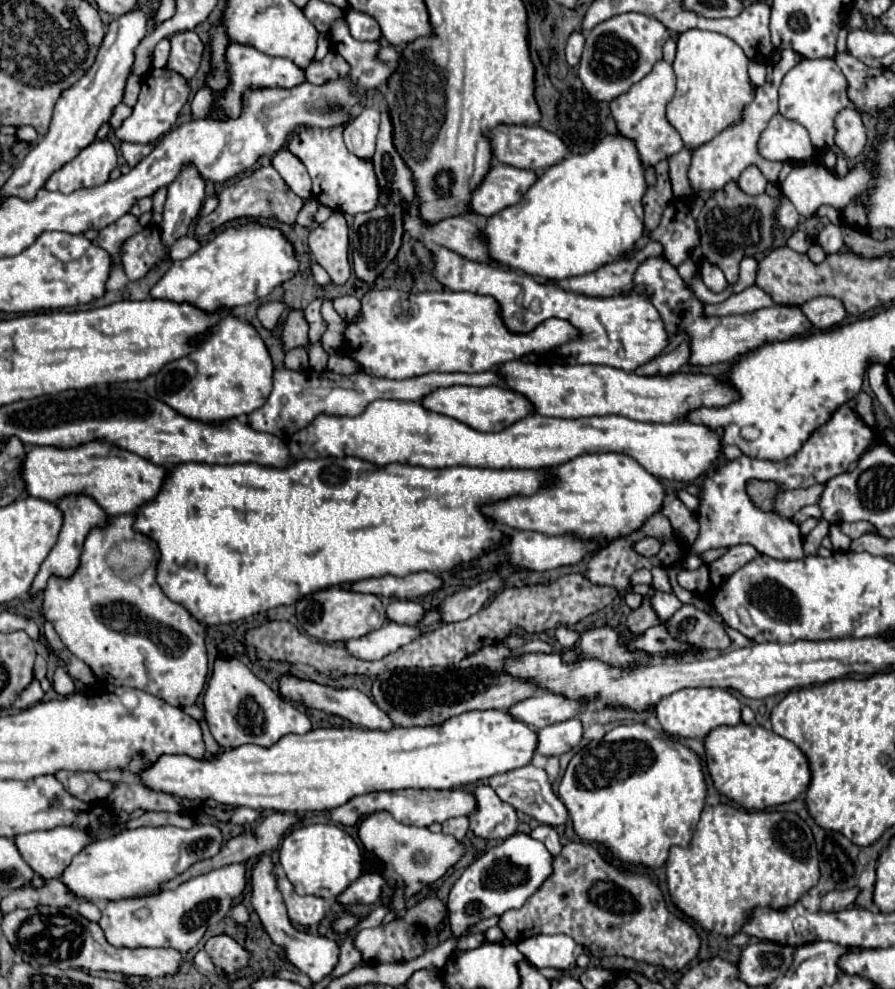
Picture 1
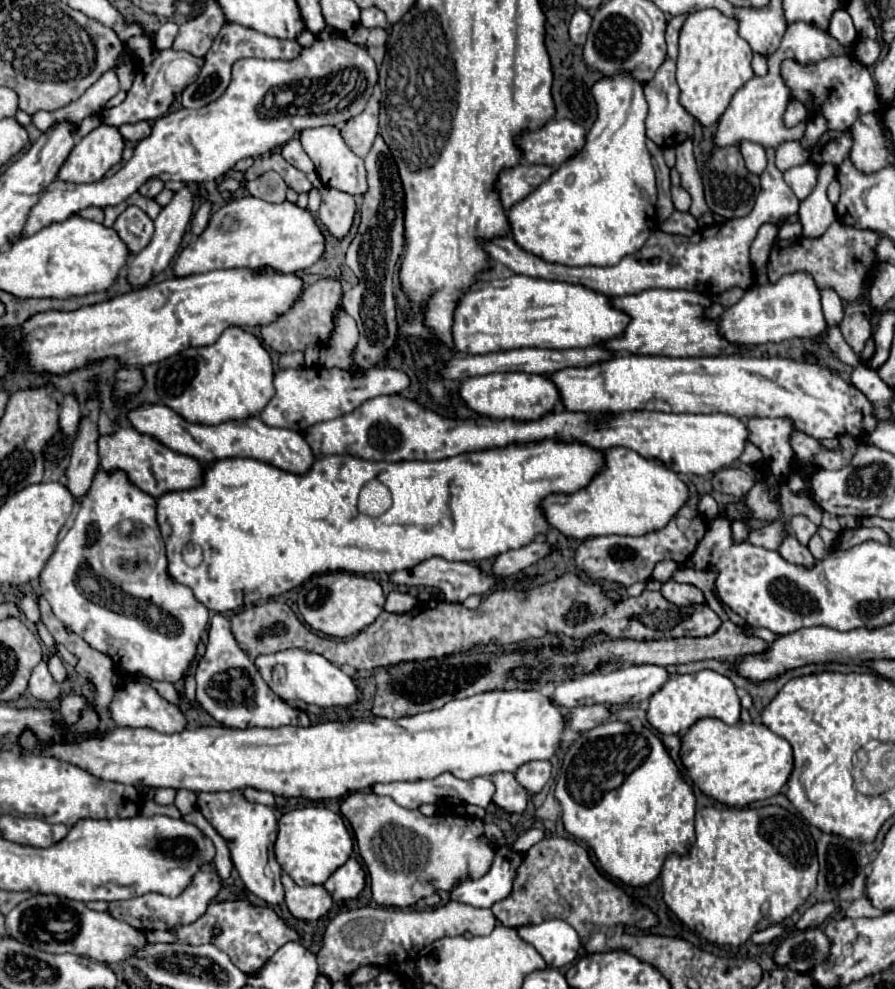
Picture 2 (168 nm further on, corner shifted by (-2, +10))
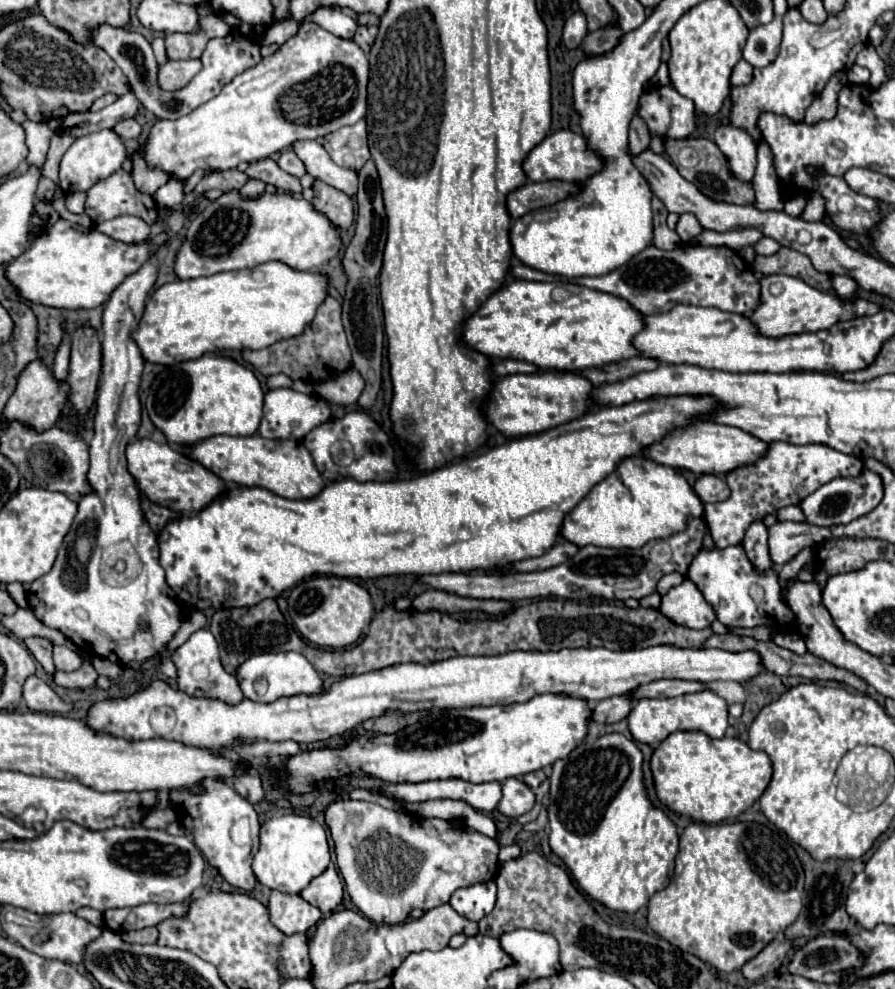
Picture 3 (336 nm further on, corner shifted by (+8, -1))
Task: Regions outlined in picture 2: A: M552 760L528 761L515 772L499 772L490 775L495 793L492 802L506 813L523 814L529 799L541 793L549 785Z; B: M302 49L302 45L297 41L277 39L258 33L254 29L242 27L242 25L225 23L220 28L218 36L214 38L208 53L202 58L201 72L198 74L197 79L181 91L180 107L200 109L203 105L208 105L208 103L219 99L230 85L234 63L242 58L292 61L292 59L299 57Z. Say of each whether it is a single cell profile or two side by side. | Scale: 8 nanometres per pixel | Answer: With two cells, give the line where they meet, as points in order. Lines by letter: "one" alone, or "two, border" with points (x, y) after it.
A: two, border (513, 772), (513, 777), (530, 798)
B: one

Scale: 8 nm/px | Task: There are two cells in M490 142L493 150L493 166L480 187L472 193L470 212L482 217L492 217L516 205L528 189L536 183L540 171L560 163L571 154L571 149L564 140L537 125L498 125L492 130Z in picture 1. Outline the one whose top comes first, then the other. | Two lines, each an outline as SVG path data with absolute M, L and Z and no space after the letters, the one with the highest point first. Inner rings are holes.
M539 124L531 126L498 125L492 130L490 142L495 162L537 173L557 165L557 163L560 163L560 161L571 154L571 149L561 137L556 135L556 133L543 129Z
M494 161L480 187L472 193L470 212L487 218L516 205L538 177L537 172Z

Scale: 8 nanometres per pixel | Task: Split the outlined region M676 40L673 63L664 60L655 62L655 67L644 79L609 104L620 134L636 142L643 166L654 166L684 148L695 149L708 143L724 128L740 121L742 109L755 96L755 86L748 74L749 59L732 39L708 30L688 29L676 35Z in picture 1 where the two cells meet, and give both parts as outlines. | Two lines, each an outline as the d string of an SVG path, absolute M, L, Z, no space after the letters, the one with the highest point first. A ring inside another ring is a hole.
M688 29L676 35L676 40L677 50L671 65L677 81L666 115L685 148L695 149L740 121L742 109L753 101L755 86L748 74L749 59L732 39L708 30Z
M660 60L627 94L620 95L609 104L620 134L636 142L643 166L654 166L659 161L668 160L685 148L682 137L669 123L666 115L668 103L674 98L676 81L671 63Z

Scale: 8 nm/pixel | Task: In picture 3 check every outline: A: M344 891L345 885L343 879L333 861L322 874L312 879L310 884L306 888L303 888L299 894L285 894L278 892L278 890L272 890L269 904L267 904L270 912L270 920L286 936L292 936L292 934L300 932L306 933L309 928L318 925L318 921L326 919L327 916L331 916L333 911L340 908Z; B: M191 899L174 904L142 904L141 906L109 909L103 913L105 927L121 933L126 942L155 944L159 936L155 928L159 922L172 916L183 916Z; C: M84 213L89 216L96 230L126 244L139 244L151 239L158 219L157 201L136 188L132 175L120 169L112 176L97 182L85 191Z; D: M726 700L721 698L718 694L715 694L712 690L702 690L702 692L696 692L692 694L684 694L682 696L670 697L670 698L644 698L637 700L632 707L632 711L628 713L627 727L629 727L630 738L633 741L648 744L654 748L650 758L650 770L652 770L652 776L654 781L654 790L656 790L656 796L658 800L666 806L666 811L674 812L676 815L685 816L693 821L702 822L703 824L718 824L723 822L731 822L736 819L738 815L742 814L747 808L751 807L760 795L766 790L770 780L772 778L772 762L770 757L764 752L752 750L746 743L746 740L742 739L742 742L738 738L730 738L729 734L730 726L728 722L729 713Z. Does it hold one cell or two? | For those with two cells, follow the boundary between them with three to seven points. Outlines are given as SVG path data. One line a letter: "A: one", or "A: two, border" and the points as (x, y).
A: two, border (298, 895), (315, 905), (320, 910), (323, 918)
B: two, border (154, 927), (142, 927), (139, 930), (123, 931), (121, 933)
C: two, border (94, 226), (100, 221), (112, 219), (122, 214), (129, 214), (141, 217), (152, 228)
D: two, border (727, 735), (714, 738), (703, 731), (673, 731), (654, 748)

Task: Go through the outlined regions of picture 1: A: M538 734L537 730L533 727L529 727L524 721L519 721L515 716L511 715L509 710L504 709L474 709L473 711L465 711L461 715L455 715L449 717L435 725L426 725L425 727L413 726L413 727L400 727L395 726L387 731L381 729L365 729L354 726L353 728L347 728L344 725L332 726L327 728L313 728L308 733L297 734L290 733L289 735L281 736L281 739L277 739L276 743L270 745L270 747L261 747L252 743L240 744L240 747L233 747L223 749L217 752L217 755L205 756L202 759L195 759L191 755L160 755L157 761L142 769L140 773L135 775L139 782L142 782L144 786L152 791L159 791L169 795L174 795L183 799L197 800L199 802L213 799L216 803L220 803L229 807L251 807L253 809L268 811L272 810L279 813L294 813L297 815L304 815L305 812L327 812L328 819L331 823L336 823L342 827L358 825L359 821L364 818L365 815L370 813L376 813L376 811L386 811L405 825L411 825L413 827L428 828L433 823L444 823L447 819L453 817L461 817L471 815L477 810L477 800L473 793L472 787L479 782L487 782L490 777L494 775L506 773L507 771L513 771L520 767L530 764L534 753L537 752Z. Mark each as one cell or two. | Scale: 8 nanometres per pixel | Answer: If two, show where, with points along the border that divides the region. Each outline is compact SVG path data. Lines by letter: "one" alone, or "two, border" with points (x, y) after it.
A: two, border (471, 788), (408, 787), (374, 790), (352, 797), (327, 812)

